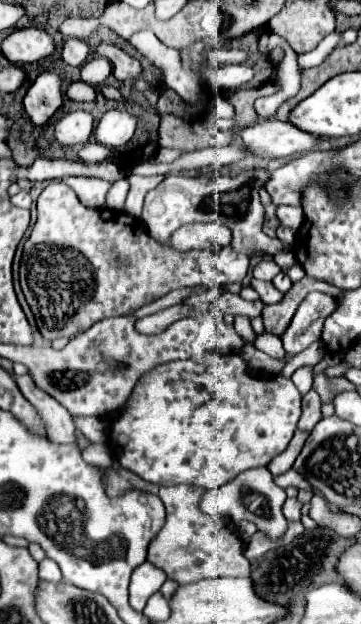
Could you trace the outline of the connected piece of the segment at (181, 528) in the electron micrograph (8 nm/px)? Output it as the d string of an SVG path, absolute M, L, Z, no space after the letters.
M99 468L105 482L105 492L111 498L123 496L127 490L143 490L149 494L155 494L163 500L167 508L167 522L159 530L159 534L149 544L147 560L163 570L169 580L175 580L179 586L193 584L205 578L237 578L237 576L249 576L249 560L243 554L243 540L237 534L237 526L229 516L209 516L201 512L199 502L205 490L197 486L157 486L141 480L137 474L125 470L125 468Z

